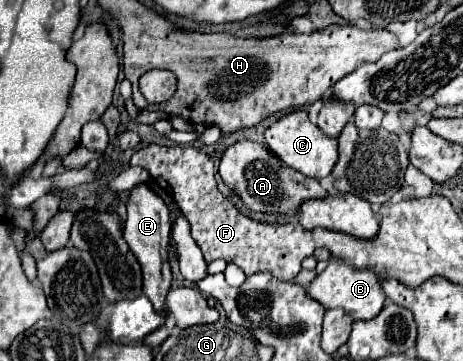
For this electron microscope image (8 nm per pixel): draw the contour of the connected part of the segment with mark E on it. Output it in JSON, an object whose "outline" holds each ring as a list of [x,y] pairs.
{"outline":[[[147,185],[133,187],[131,197],[125,203],[127,207],[127,221],[123,229],[123,237],[129,243],[133,255],[137,257],[141,271],[143,271],[143,293],[147,299],[153,303],[153,307],[163,309],[165,307],[165,297],[171,289],[171,267],[169,267],[169,209],[163,203],[163,199],[151,191]]]}

